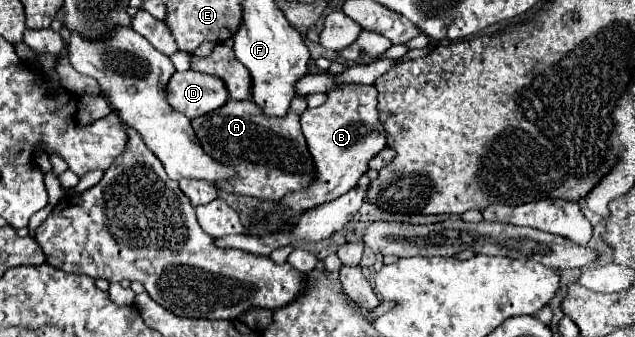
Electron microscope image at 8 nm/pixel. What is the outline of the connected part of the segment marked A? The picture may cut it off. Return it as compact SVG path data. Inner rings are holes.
M298 97L290 103L290 115L282 119L268 117L254 101L228 101L218 111L192 119L194 133L206 155L234 169L234 177L214 183L222 193L250 195L260 201L280 201L288 191L300 191L314 179L314 165L300 131L300 115L306 99Z

